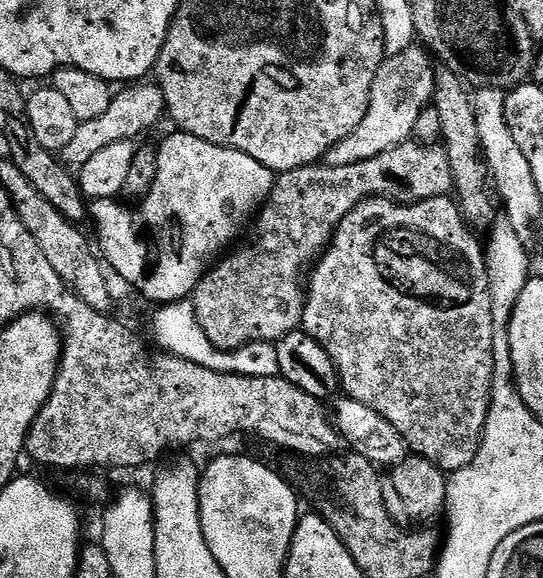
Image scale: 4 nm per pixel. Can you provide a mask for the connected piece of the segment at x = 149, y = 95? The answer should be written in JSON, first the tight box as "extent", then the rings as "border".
{"extent":[63,82,165,166],"border":[[[141,82],[136,86],[126,87],[114,95],[106,113],[94,120],[78,123],[75,138],[71,138],[71,142],[67,142],[63,150],[64,163],[69,166],[80,166],[91,162],[91,158],[95,158],[101,150],[107,150],[107,146],[115,146],[117,142],[124,140],[136,141],[137,136],[151,131],[160,122],[161,116],[163,120],[165,115],[165,99],[156,83]]]}

